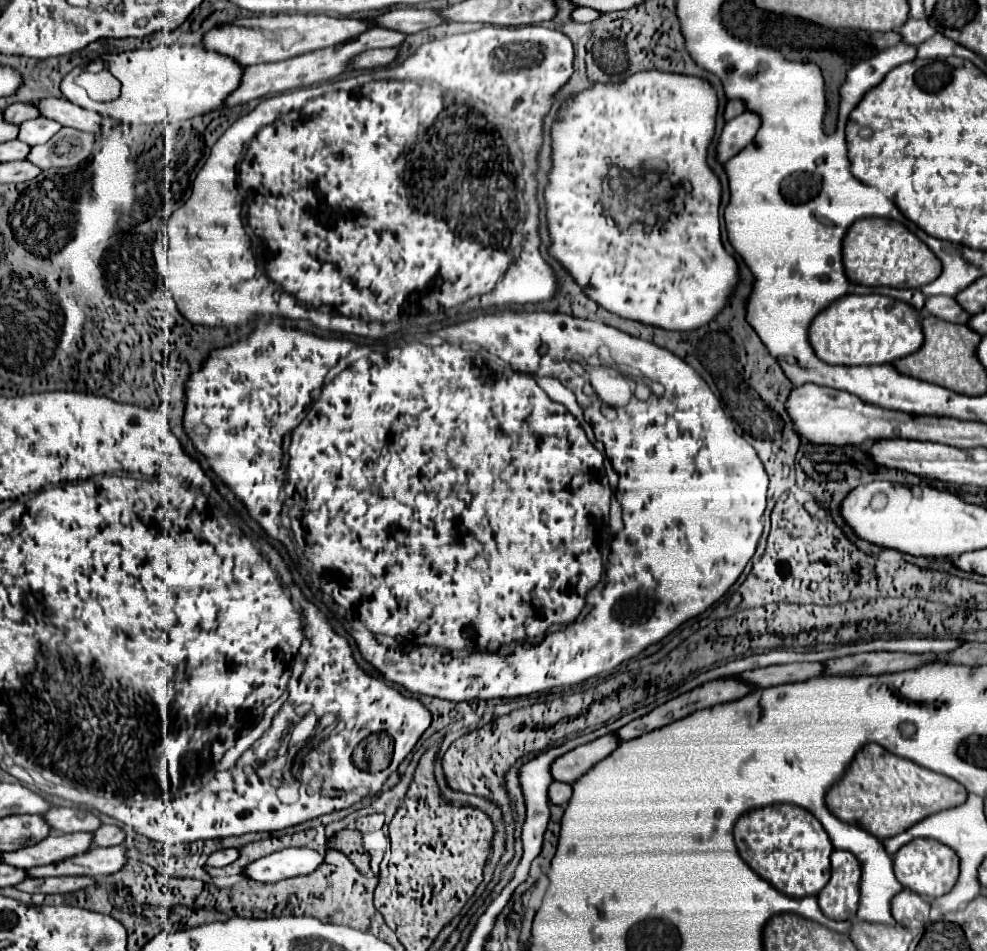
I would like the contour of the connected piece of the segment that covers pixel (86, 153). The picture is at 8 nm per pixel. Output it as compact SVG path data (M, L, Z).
M62 127L48 143L32 147L28 159L42 169L76 167L92 155L94 147L96 135L72 127Z

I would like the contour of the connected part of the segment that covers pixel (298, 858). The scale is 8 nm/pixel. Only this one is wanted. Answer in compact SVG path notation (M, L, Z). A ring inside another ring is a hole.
M288 847L282 851L276 851L272 855L266 855L254 863L250 863L244 873L250 879L256 881L282 881L298 875L308 875L310 871L316 871L316 867L322 865L324 855L308 849L308 847Z

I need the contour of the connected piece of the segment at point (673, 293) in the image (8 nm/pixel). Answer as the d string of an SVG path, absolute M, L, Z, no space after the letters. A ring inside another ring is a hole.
M658 69L620 75L612 83L596 81L590 83L590 87L564 99L558 111L558 119L550 129L552 167L544 187L550 235L548 255L554 257L574 277L588 299L606 311L652 327L670 331L694 331L702 327L702 323L710 323L710 319L714 319L714 315L726 307L726 299L734 295L740 283L740 271L736 259L722 247L718 217L722 191L716 191L716 183L720 187L720 179L706 161L708 147L716 133L716 113L718 97L710 81L696 75ZM610 163L618 163L632 173L640 173L646 163L658 171L664 171L666 165L668 177L674 185L686 181L688 195L682 201L676 201L672 207L674 215L670 215L662 229L654 227L652 233L628 229L622 233L612 219L602 215L598 205L600 187L608 175Z

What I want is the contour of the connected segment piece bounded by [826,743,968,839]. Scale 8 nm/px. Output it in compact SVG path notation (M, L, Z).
M876 743L860 749L846 769L846 775L826 793L826 805L834 815L838 815L838 819L858 825L878 839L894 837L928 815L958 807L966 799L968 791L952 777L934 773L914 761L892 755Z

